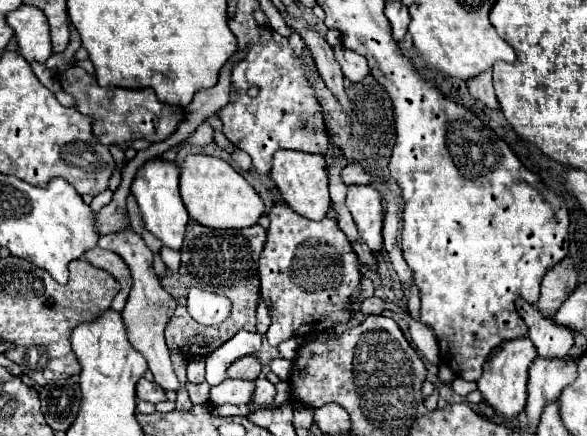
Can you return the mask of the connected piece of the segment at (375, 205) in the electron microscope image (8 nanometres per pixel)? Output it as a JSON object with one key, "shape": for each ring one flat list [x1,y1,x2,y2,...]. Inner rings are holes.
{"shape":[[352,185,348,187,346,207,358,227,360,241,370,247,372,253,382,249,382,195,372,185]]}

